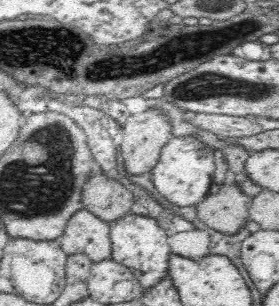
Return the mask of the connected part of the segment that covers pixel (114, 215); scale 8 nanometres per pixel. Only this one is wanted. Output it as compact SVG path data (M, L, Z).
M103 172L89 176L83 184L84 209L112 224L131 211L134 196L129 185L109 178Z

